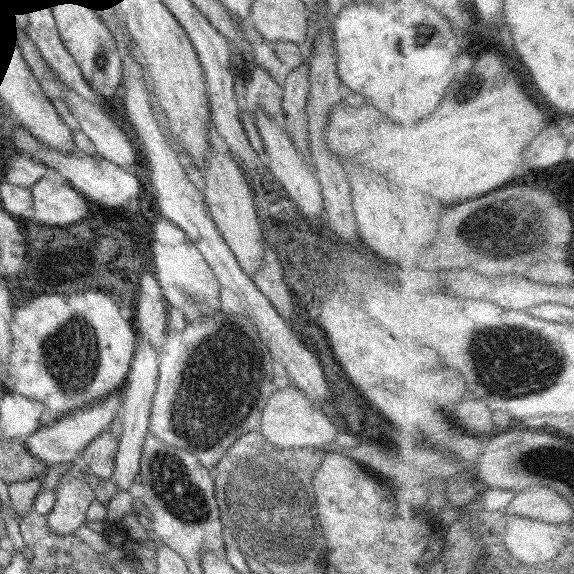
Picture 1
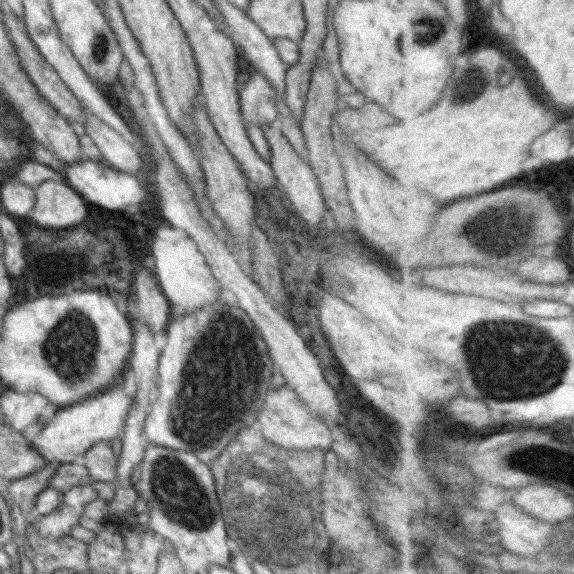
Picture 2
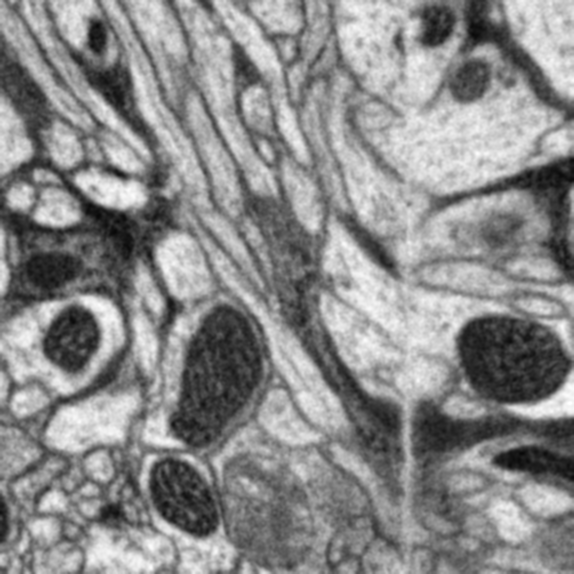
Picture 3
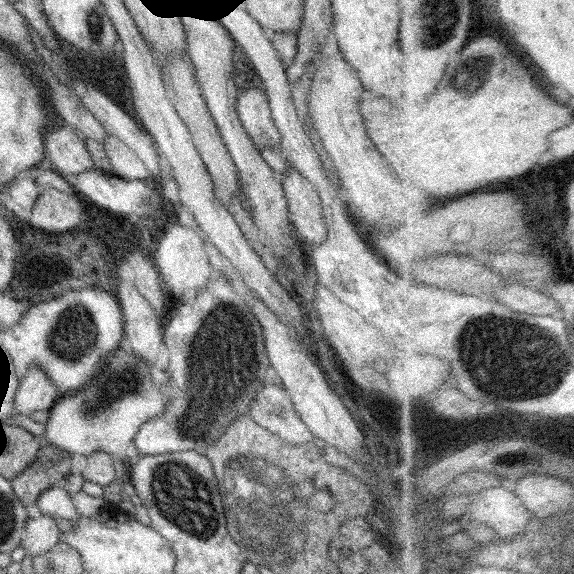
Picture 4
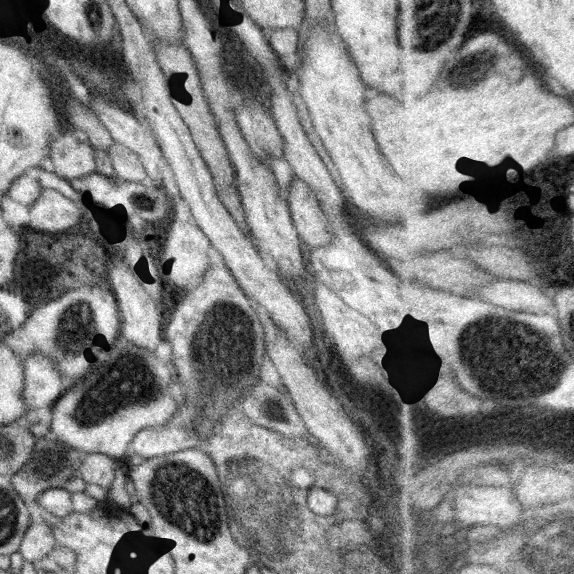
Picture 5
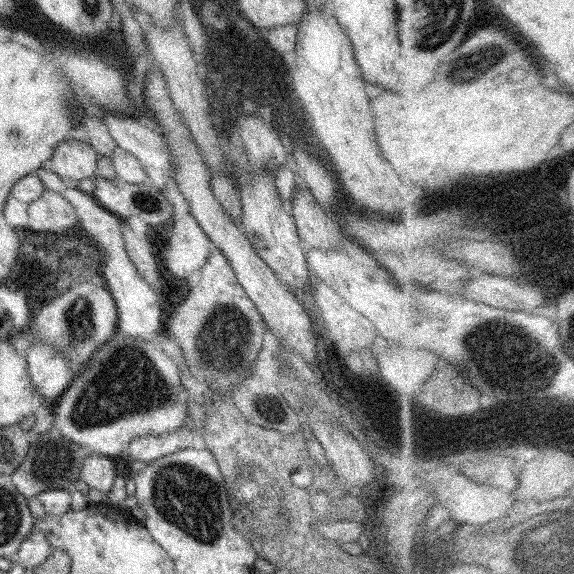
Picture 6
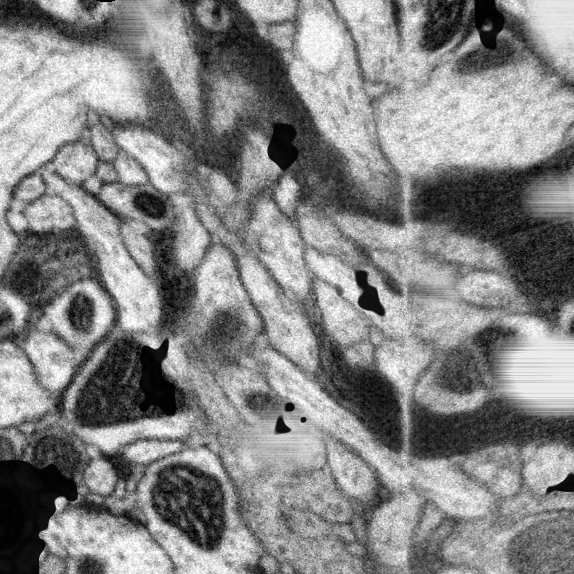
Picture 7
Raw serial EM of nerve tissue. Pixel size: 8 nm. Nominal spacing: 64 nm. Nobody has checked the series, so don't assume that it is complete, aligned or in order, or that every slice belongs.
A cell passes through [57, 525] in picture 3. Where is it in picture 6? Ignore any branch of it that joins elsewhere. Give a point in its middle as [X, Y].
[35, 550]

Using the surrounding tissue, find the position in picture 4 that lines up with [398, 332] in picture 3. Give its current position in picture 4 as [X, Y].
[398, 332]

